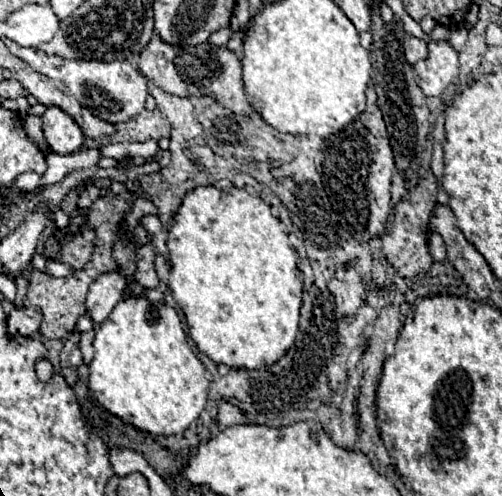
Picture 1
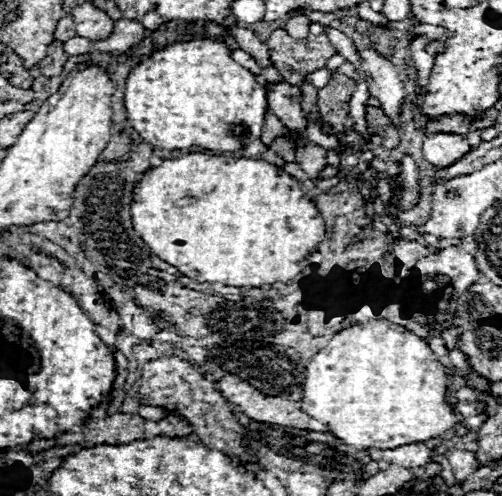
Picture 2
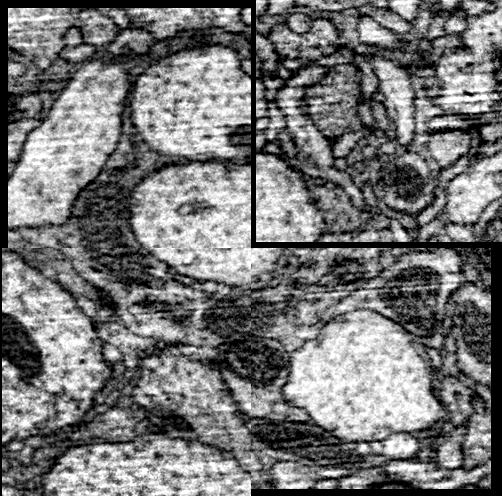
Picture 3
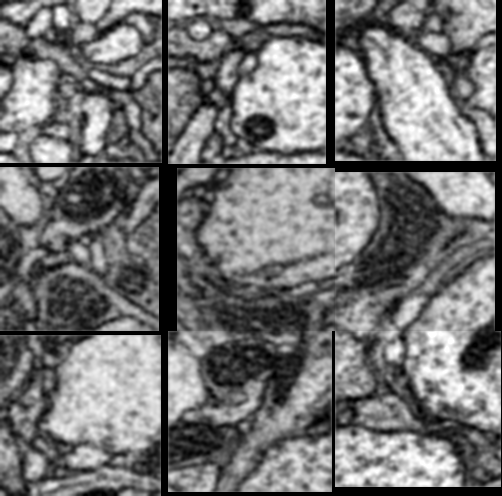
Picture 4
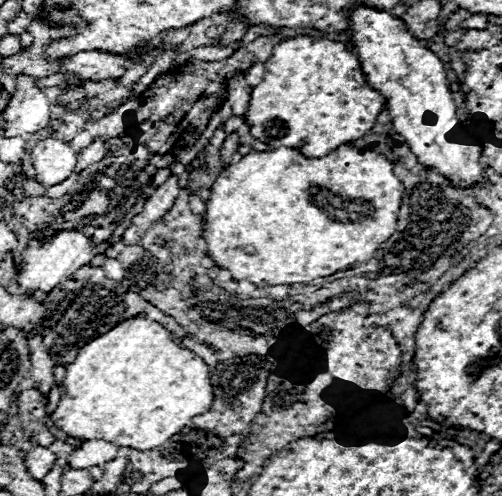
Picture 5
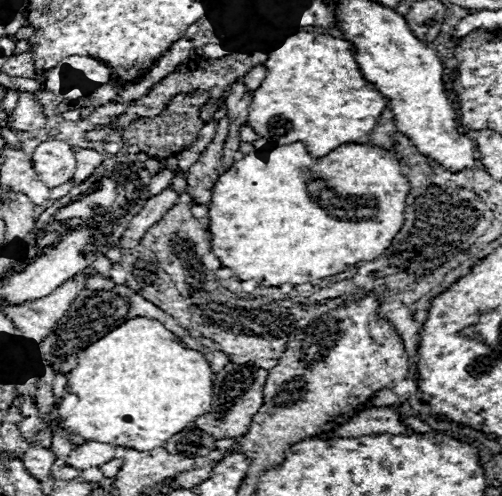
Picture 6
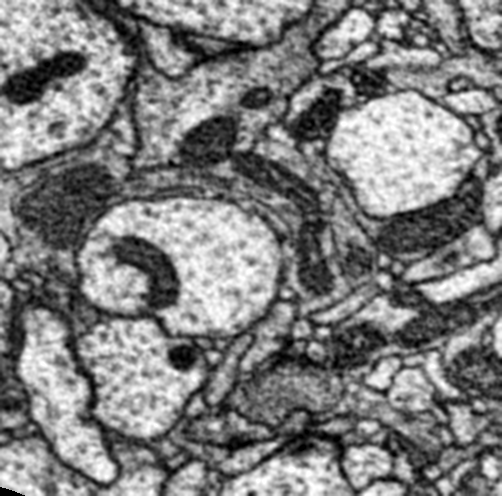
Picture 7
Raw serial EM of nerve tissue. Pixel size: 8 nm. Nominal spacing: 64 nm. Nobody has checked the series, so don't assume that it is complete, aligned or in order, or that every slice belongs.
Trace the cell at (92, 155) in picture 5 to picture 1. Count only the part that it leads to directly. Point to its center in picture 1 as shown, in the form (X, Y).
(14, 253)

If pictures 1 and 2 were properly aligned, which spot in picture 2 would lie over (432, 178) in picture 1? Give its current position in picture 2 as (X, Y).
(220, 441)

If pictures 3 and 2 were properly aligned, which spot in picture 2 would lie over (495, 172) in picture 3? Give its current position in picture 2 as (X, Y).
(491, 179)

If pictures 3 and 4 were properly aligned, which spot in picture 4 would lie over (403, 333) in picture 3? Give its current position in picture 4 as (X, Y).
(80, 344)

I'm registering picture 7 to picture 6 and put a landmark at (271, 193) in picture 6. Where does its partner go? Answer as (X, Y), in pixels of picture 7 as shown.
(215, 294)

